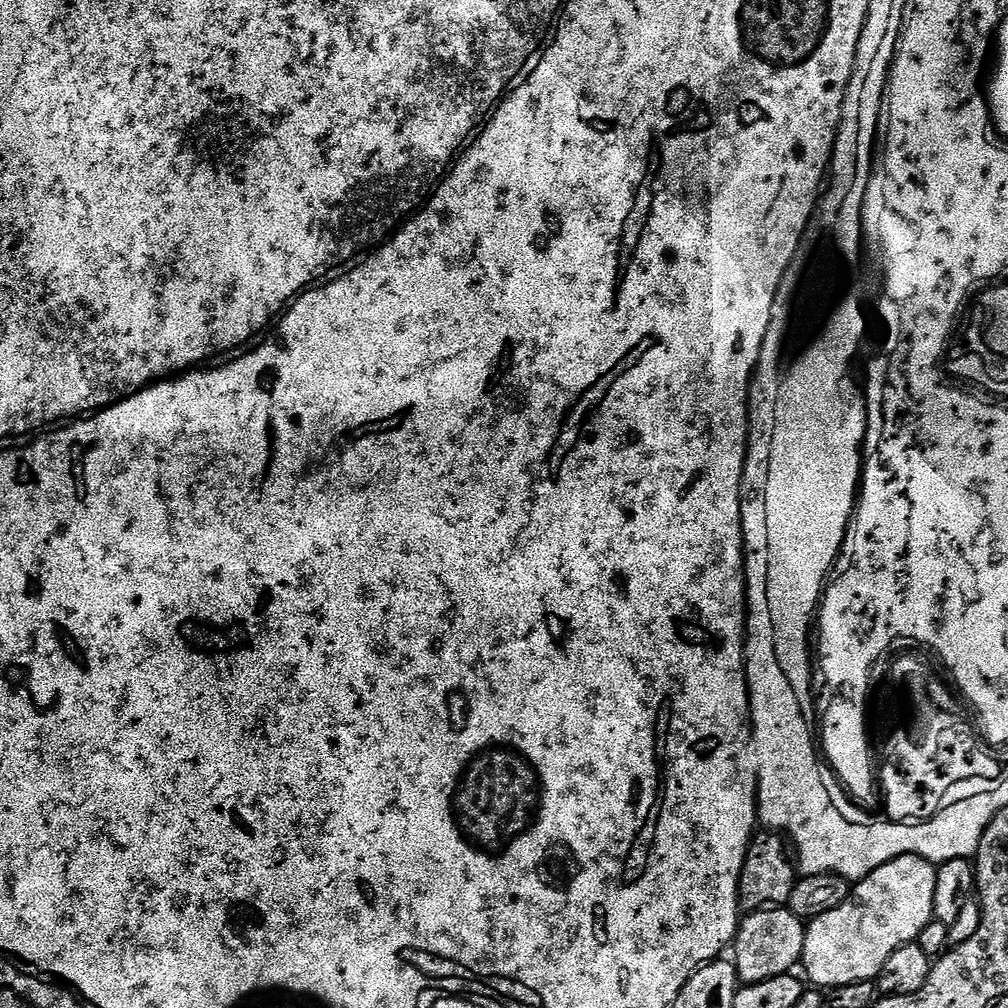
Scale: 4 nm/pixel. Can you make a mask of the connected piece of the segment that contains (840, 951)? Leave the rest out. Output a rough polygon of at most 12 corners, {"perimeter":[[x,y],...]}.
{"perimeter":[[937,865],[878,866],[804,929],[820,990],[875,981],[933,920]]}

